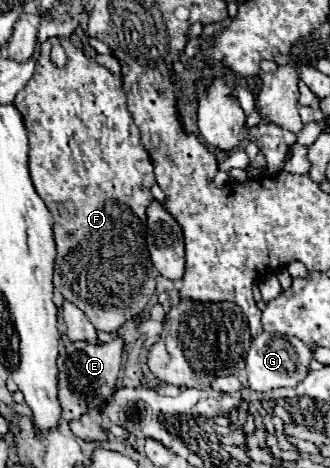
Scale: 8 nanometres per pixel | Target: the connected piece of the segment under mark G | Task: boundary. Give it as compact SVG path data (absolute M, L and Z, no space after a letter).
M262 333L252 341L246 357L248 383L252 391L272 391L278 387L296 387L310 371L312 351L296 337L284 337L274 333Z

